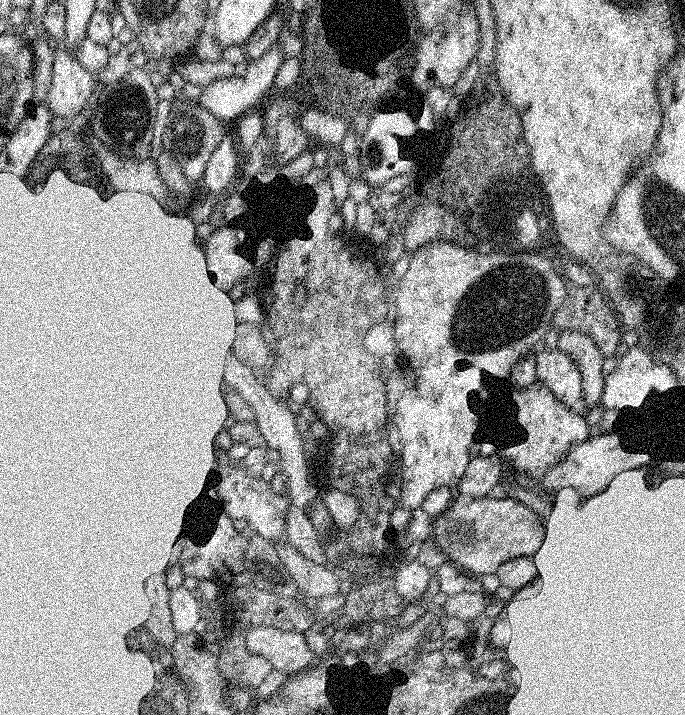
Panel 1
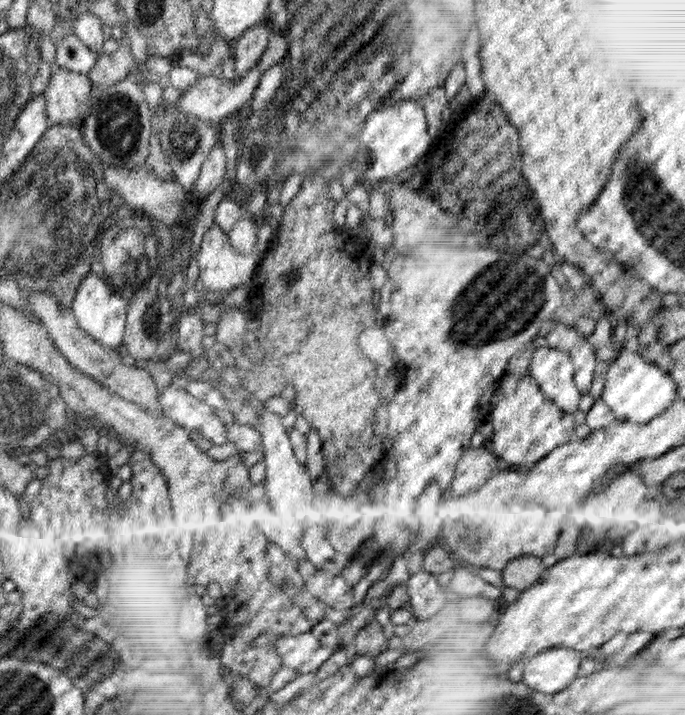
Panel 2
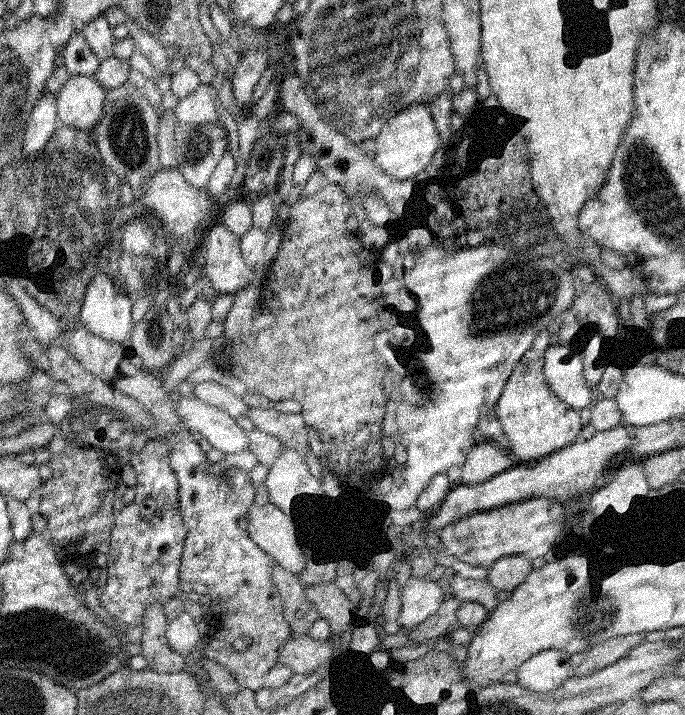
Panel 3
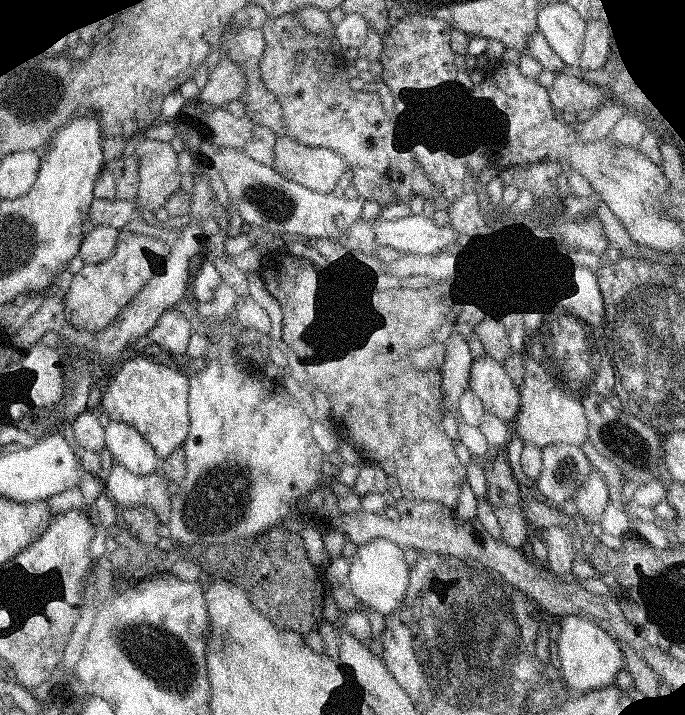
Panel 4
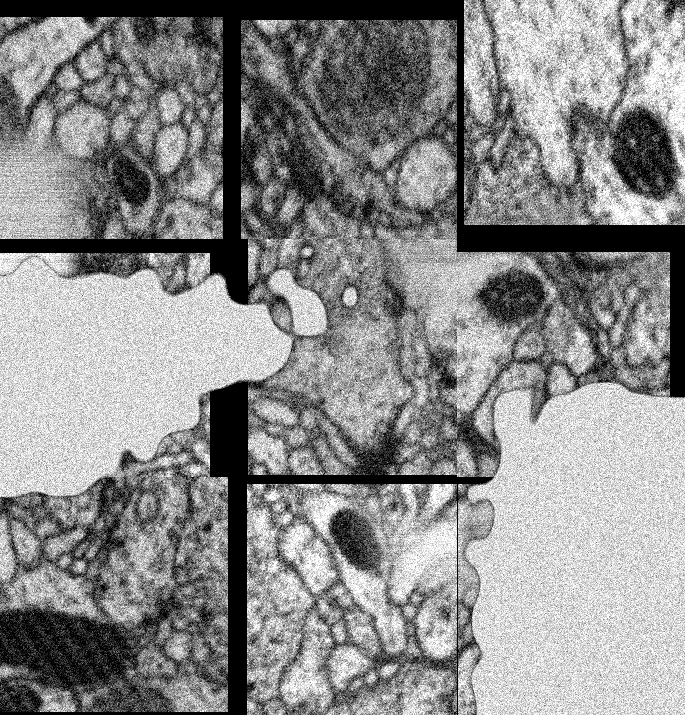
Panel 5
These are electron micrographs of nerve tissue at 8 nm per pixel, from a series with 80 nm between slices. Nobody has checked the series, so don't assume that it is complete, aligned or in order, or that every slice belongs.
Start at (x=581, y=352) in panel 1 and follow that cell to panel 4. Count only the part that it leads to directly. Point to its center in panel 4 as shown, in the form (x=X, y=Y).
(x=147, y=490)

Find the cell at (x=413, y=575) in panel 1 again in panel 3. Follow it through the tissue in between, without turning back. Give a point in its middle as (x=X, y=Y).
(x=420, y=599)

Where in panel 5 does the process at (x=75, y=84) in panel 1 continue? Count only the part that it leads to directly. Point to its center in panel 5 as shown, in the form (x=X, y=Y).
(x=84, y=131)

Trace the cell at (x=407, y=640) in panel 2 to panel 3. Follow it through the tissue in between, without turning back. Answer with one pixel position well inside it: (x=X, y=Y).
(x=445, y=622)

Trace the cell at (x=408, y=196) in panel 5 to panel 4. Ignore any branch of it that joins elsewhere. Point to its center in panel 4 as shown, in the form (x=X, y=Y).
(x=377, y=575)

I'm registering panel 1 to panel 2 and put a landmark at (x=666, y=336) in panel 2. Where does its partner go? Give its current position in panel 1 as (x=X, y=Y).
(x=675, y=336)

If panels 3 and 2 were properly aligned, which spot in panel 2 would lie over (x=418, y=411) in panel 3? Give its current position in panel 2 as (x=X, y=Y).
(x=409, y=411)

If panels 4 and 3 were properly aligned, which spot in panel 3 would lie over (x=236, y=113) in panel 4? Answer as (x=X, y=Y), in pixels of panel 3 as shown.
(x=323, y=623)

